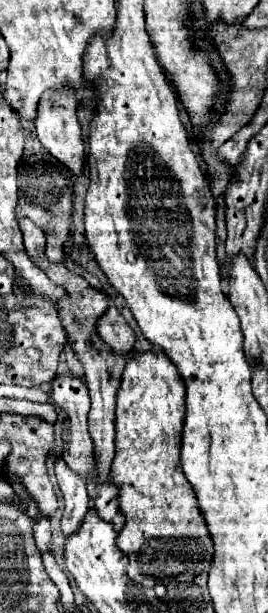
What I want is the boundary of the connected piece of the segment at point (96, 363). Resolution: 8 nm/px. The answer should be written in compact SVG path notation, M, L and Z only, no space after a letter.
M19 218L19 230L23 234L23 242L25 242L25 250L29 254L29 258L61 288L65 288L67 296L63 300L59 300L55 304L61 324L67 332L67 346L73 348L73 352L77 354L79 362L83 367L87 388L89 388L89 396L91 396L91 410L87 416L89 422L89 434L93 438L93 458L95 458L95 470L97 470L97 478L99 482L107 482L109 478L109 466L111 460L115 456L115 396L119 390L119 382L121 382L121 372L128 357L126 355L111 356L113 351L107 345L102 345L102 340L95 334L95 322L99 318L99 314L103 314L103 310L107 310L107 298L105 294L93 290L85 278L69 272L63 264L53 264L47 260L45 256L45 238L43 232L33 226L29 222L29 218Z

